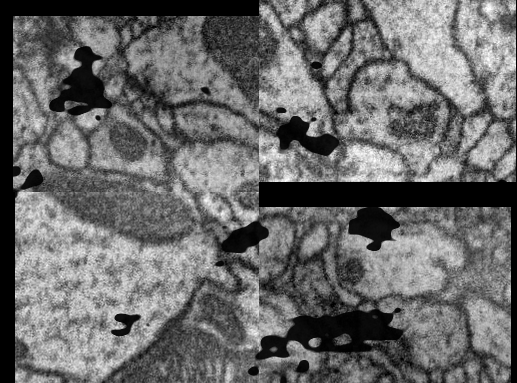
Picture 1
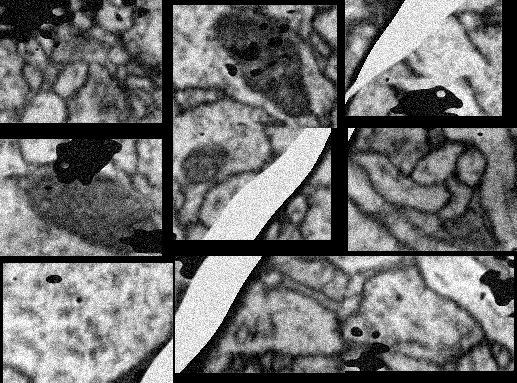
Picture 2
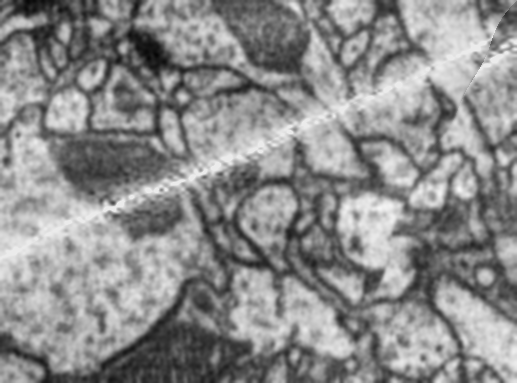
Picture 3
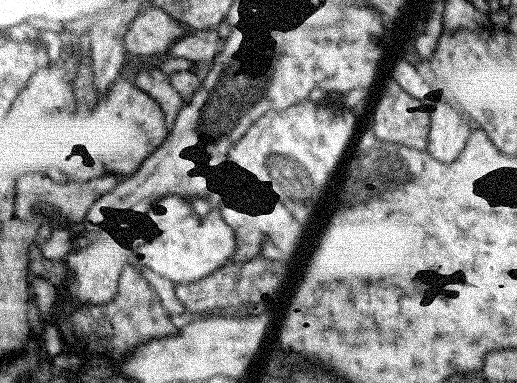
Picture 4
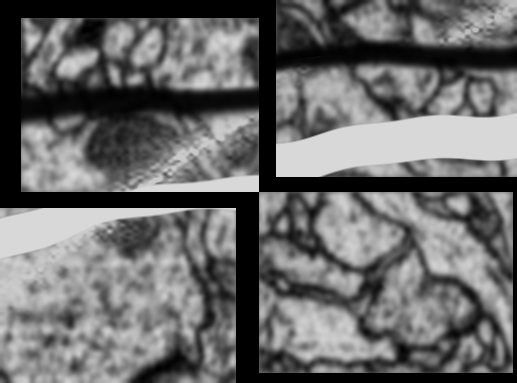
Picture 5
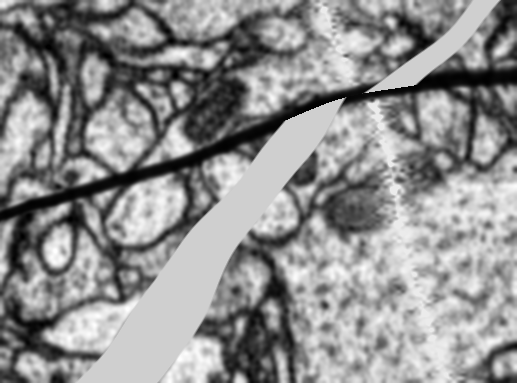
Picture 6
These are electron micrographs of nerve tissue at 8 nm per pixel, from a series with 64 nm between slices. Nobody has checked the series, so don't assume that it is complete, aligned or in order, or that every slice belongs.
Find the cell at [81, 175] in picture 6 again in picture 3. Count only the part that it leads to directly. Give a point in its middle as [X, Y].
[430, 192]

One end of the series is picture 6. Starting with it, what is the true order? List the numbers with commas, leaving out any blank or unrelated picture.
6, 4, 5, 2, 3, 1

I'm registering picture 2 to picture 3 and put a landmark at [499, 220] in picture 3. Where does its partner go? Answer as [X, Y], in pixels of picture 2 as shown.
[505, 201]

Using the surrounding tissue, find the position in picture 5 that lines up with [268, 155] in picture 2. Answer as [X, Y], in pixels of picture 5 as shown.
[301, 112]

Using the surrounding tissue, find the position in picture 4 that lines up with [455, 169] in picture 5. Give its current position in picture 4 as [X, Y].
[68, 192]

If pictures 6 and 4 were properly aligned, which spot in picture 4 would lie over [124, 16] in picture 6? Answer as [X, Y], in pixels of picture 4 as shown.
[133, 16]

